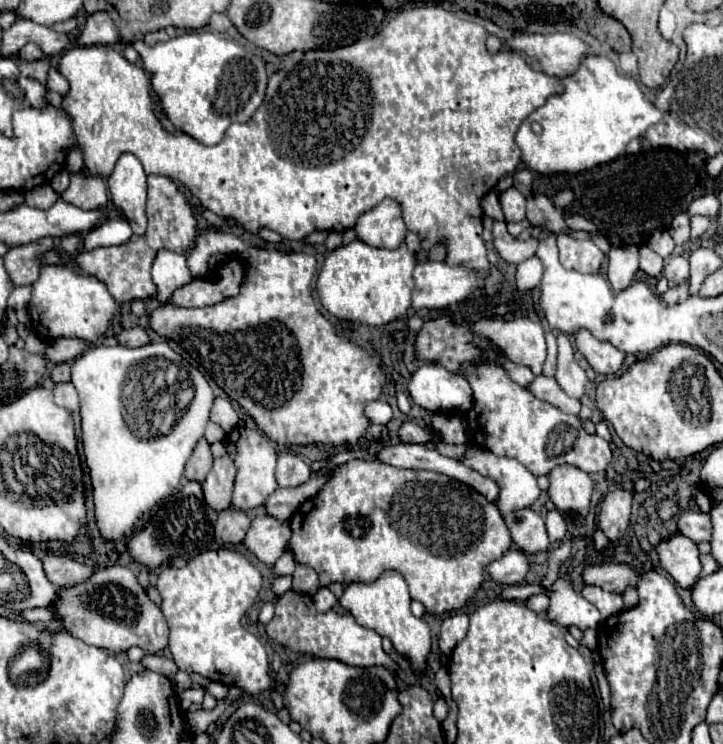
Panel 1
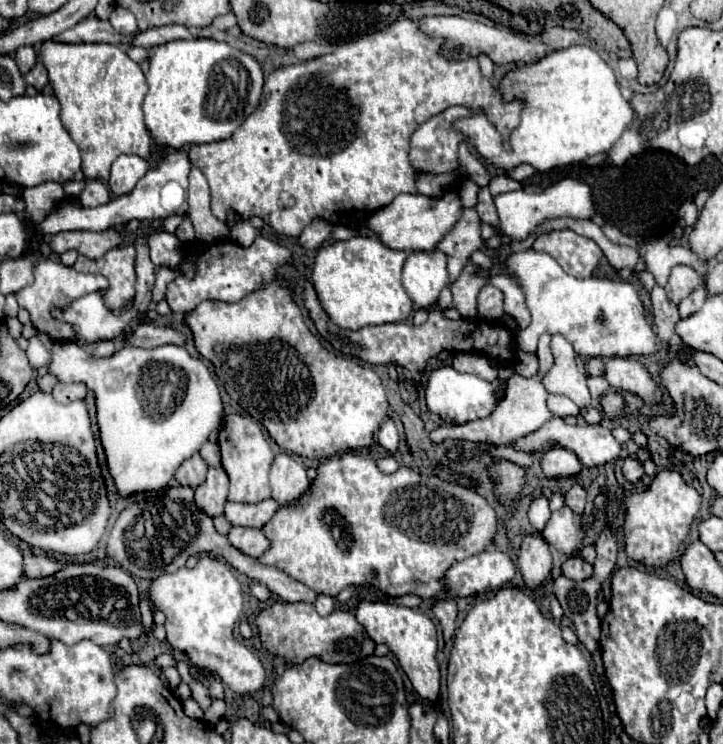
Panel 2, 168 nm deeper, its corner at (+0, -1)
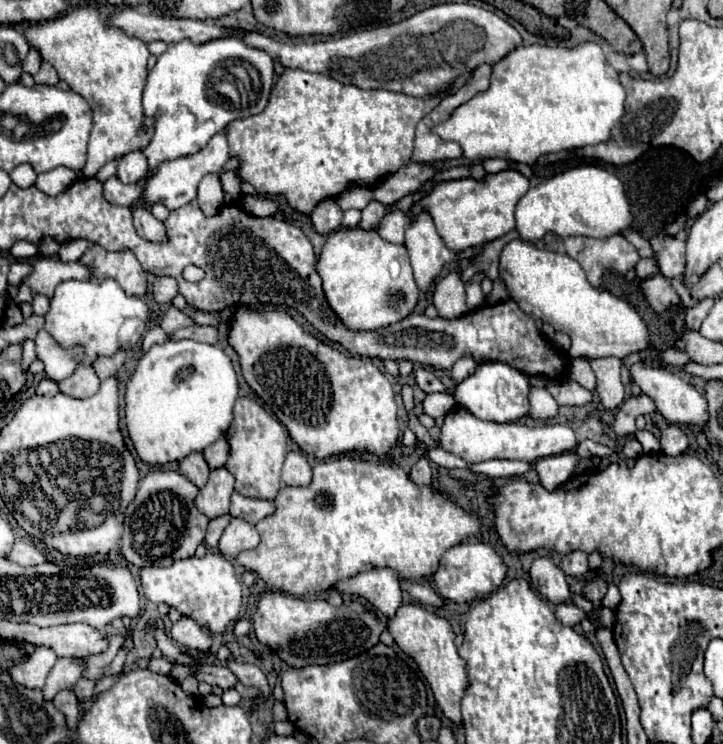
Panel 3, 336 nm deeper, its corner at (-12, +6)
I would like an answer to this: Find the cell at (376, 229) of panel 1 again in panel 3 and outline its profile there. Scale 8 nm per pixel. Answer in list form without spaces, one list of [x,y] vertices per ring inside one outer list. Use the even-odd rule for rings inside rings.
[[[502,170],[496,174],[486,174],[482,180],[474,180],[474,178],[464,178],[464,180],[448,180],[444,184],[438,184],[424,200],[420,200],[420,204],[416,204],[408,216],[412,216],[412,212],[420,212],[420,208],[428,208],[432,212],[436,230],[440,232],[440,238],[444,240],[444,244],[452,250],[452,252],[462,252],[466,248],[474,248],[474,246],[482,246],[486,242],[492,242],[504,234],[508,234],[516,228],[514,211],[518,200],[530,190],[530,180],[526,176],[522,176],[518,170]]]

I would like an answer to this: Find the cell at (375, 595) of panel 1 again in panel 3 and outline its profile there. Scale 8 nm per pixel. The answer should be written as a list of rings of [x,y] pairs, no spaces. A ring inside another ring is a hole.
[[[406,604],[400,606],[396,616],[388,620],[388,632],[392,634],[400,650],[418,664],[420,672],[426,676],[434,692],[438,706],[442,708],[444,716],[452,722],[452,726],[462,724],[460,702],[468,688],[468,672],[466,672],[466,662],[456,652],[454,632],[450,624],[444,618],[438,618],[436,614],[424,610],[420,604]]]

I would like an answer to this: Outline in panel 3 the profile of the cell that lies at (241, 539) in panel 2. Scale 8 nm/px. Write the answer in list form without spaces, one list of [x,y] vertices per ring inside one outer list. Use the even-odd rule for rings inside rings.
[[[232,518],[218,540],[218,550],[220,550],[220,554],[224,554],[226,558],[232,560],[242,550],[256,548],[258,542],[260,542],[260,536],[252,524],[248,524],[246,520],[240,520],[240,518]]]

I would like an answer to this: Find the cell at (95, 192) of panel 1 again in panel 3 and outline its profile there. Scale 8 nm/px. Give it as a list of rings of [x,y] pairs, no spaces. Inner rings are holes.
[[[116,176],[108,178],[104,182],[104,198],[116,206],[134,206],[136,202],[140,202],[142,196],[142,184],[134,182],[134,184],[122,184]]]

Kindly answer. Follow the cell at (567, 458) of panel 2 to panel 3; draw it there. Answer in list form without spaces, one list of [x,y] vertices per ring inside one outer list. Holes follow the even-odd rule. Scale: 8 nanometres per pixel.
[[[456,404],[444,418],[440,428],[440,448],[460,456],[468,464],[492,460],[492,458],[508,458],[508,460],[524,460],[532,462],[536,458],[546,458],[554,454],[562,454],[576,448],[576,436],[570,426],[562,424],[498,424],[498,422],[484,422],[472,416],[464,406]]]

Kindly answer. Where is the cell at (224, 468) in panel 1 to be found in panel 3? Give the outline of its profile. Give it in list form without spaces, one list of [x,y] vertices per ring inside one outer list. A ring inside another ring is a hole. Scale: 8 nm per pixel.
[[[218,468],[210,472],[208,484],[204,486],[204,492],[202,490],[198,492],[194,504],[208,518],[216,518],[228,514],[232,492],[234,492],[234,476],[226,468]]]

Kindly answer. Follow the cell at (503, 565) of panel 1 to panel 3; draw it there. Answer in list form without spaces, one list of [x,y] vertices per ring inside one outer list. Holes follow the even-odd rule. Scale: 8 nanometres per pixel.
[[[460,542],[456,546],[452,546],[450,550],[446,550],[440,558],[438,570],[432,574],[430,582],[434,586],[434,590],[446,600],[446,602],[472,602],[476,598],[482,598],[494,590],[498,590],[498,586],[502,584],[502,580],[506,578],[506,566],[502,562],[502,558],[496,554],[496,550],[490,544],[484,542]]]

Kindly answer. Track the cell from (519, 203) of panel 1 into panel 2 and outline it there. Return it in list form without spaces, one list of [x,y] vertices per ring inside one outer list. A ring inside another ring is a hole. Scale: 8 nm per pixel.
[[[562,179],[556,185],[550,185],[542,195],[534,195],[534,193],[526,193],[526,191],[506,191],[506,193],[496,195],[494,203],[498,209],[502,231],[514,241],[526,239],[530,231],[534,231],[538,225],[542,225],[548,219],[560,219],[560,217],[590,219],[594,215],[590,187],[586,183],[574,181],[574,179]]]

